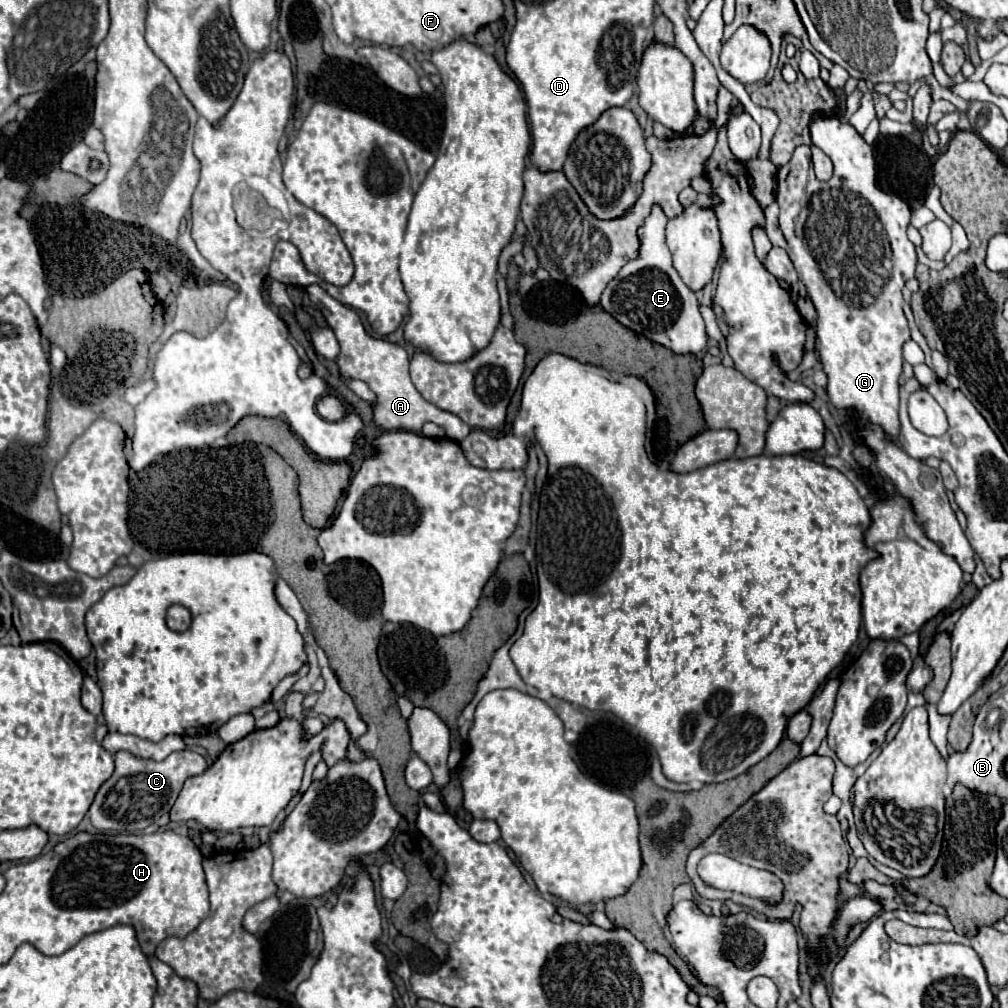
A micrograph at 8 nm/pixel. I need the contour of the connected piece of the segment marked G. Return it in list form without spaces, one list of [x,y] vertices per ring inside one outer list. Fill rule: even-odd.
[[[817,115],[811,123],[811,141],[813,145],[821,147],[823,153],[827,153],[827,157],[833,161],[833,177],[829,181],[819,181],[819,185],[815,183],[815,177],[813,177],[813,165],[811,165],[811,151],[807,145],[801,145],[795,149],[791,161],[787,165],[781,167],[781,171],[777,173],[777,203],[779,203],[779,209],[781,209],[781,215],[779,215],[779,225],[781,225],[781,231],[785,233],[785,239],[789,243],[789,257],[793,259],[793,265],[797,267],[797,273],[799,273],[799,279],[803,281],[805,289],[807,289],[807,295],[809,299],[813,301],[815,309],[817,309],[817,339],[819,339],[819,359],[821,359],[821,365],[823,365],[823,371],[827,373],[827,395],[831,399],[831,405],[835,407],[835,411],[843,417],[841,419],[841,427],[853,435],[859,427],[867,427],[867,425],[877,425],[885,431],[887,439],[897,439],[899,435],[899,375],[901,375],[901,367],[903,367],[903,353],[901,353],[901,347],[905,341],[909,341],[909,327],[907,327],[907,319],[903,315],[903,295],[901,295],[901,289],[905,285],[907,279],[913,277],[915,273],[915,267],[917,267],[917,253],[915,253],[915,245],[907,239],[907,225],[909,225],[909,217],[911,217],[911,209],[909,205],[899,199],[897,195],[891,195],[891,193],[885,193],[877,187],[875,183],[875,157],[873,157],[873,147],[865,143],[865,139],[849,125],[849,123],[843,123],[839,121],[837,117],[831,117],[831,119],[825,119],[821,115]],[[861,329],[867,329],[871,333],[871,341],[869,343],[863,343],[859,339],[859,333]],[[847,413],[853,413],[853,417],[847,417]]]

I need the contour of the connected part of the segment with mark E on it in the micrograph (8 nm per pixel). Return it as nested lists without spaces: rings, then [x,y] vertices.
[[[653,207],[645,225],[639,229],[641,239],[641,255],[639,259],[629,261],[619,275],[607,285],[599,305],[613,315],[621,325],[635,331],[637,335],[647,337],[653,343],[665,345],[677,355],[699,353],[707,347],[705,323],[699,313],[699,303],[693,291],[681,281],[677,271],[673,269],[671,253],[665,245],[665,225],[667,217],[661,207]]]

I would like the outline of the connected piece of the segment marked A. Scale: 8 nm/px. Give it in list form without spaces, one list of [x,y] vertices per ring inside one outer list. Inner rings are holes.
[[[309,285],[307,293],[309,293],[311,303],[317,305],[319,309],[323,309],[323,315],[341,345],[339,357],[335,359],[335,363],[339,367],[339,375],[347,377],[347,379],[359,379],[359,381],[367,383],[369,389],[375,393],[377,399],[373,403],[373,419],[379,425],[379,429],[383,429],[383,431],[403,429],[403,431],[417,433],[417,431],[421,431],[423,423],[431,421],[431,423],[443,427],[447,431],[447,435],[451,435],[451,439],[457,443],[471,433],[471,427],[467,423],[463,423],[457,415],[443,413],[441,409],[437,409],[435,405],[431,405],[429,401],[425,401],[421,397],[421,393],[411,383],[409,355],[405,353],[403,347],[389,343],[385,339],[369,337],[365,333],[357,313],[351,311],[349,307],[345,307],[343,303],[339,303],[337,299],[329,297],[319,285]]]

